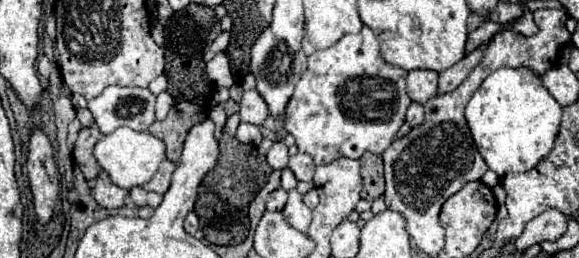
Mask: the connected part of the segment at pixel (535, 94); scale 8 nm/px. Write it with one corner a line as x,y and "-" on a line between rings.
501,67
475,91
465,117
481,157
491,171
503,177
507,173
527,173
545,161
561,127
561,105
531,71

